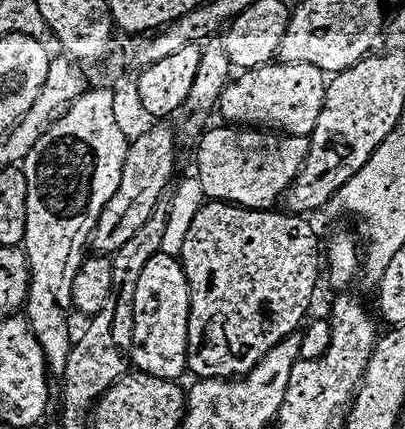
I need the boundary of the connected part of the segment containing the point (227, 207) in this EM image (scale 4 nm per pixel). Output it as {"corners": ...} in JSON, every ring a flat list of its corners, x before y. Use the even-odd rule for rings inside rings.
{"corners":[[211,199,205,200,204,204,201,205,200,210,198,211,198,215,194,215,194,219,190,222,190,231,186,231,186,235,182,239,182,247,178,250,178,260,180,263,180,266,184,268,184,274,186,275,186,279,188,280,188,294,190,295,190,303,188,304,188,364,186,366,187,372,189,374,193,373,191,376,193,378,199,379,201,377,227,377,229,379,235,379,238,377,243,377,245,373,249,373,252,368,255,367,256,364,258,364,259,361,261,361,266,354,268,353,266,351,266,347,270,347,270,343,274,343,277,345,278,343,282,343,282,339,286,339,289,337,292,333,297,332,301,328,302,322,305,320,304,312,308,309,308,300,312,297,312,292,316,289,316,276,319,275,320,269,322,273,322,245,320,242,320,245,318,242,316,242,316,233,314,230,312,230,312,225,310,222,308,222,309,218,304,215,297,215,294,213,289,213,287,211,281,211,281,213,276,213,277,211,273,211,272,209,248,209,244,205,234,205,231,201,214,201],[222,301,272,301,272,305,282,305,282,317,280,317,280,321,276,323,276,327,274,329,268,329,266,331,266,337,264,335,254,335,250,341,232,341,232,333,240,333,242,331,242,327,244,327,244,331,250,327,250,321,254,321,254,331,256,331,256,327,258,327,258,321,260,321,260,317,258,317,258,307,260,305,242,305,242,303,224,303,222,305],[236,305,240,305,240,307,248,307,248,309,242,309,242,311,246,311,246,313,236,313]]}

